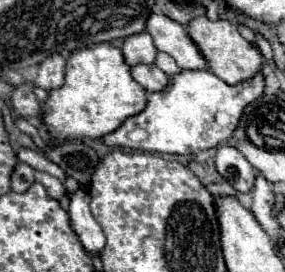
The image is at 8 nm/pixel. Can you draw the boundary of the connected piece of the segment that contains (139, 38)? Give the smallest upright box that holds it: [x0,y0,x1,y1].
[120,32,156,66]

